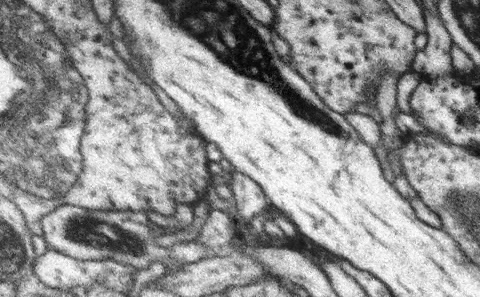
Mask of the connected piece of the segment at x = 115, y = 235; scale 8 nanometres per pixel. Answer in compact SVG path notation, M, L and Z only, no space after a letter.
M64 204L50 209L43 223L44 241L48 248L66 253L79 260L103 260L105 258L133 265L139 270L149 268L153 262L161 262L169 268L176 262L200 262L207 257L204 246L193 250L195 244L179 244L169 250L157 244L159 230L149 221L144 211L96 211Z

